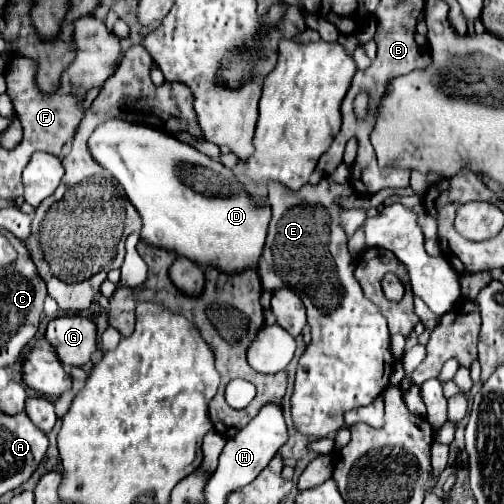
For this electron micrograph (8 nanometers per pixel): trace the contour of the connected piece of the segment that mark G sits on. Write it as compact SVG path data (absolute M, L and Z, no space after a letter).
M79 315L57 317L49 321L45 339L49 345L53 345L61 363L75 367L85 365L97 349L95 323Z

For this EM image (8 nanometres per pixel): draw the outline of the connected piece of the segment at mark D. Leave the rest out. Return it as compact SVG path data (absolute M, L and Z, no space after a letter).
M119 119L101 123L91 135L91 155L125 189L129 201L143 219L141 239L157 247L169 247L219 271L257 267L269 229L269 203L251 199L233 171L203 155L177 137Z

